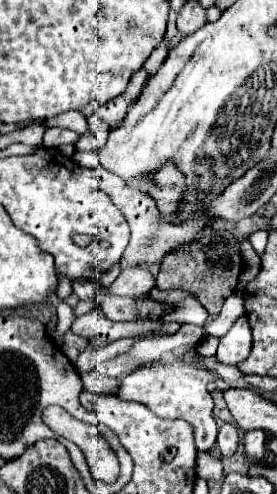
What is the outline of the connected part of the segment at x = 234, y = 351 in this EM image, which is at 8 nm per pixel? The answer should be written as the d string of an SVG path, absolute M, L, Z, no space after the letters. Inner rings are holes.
M242 315L236 321L236 325L224 337L220 337L216 357L224 365L238 365L250 355L250 349L252 349L252 333L246 315Z

